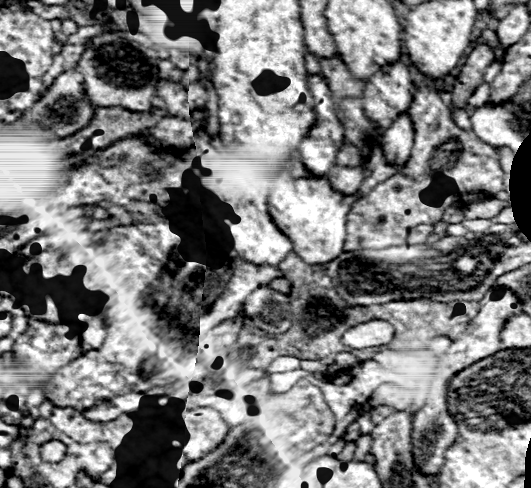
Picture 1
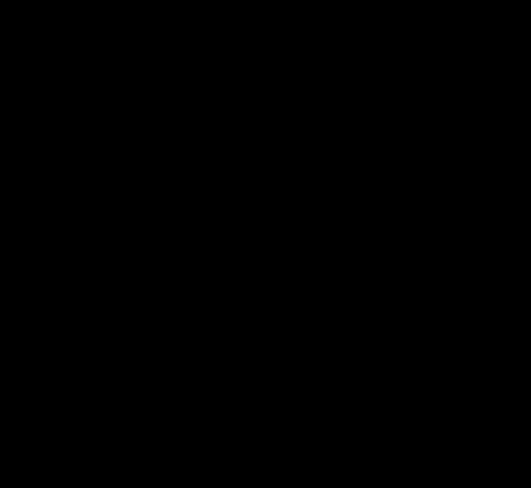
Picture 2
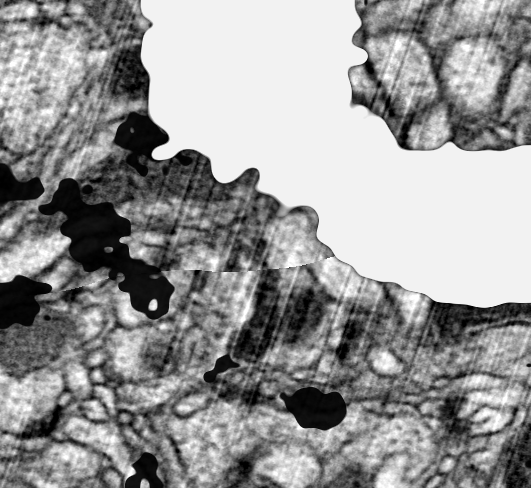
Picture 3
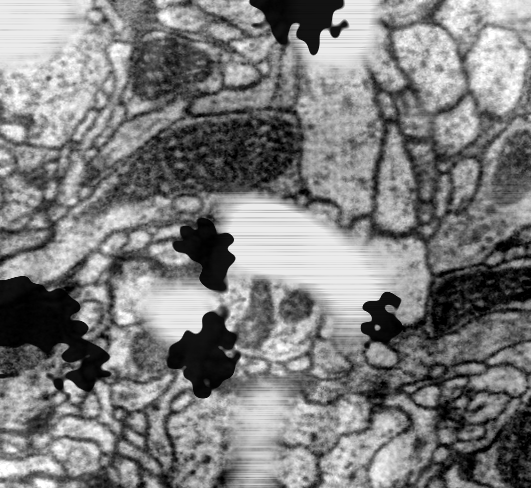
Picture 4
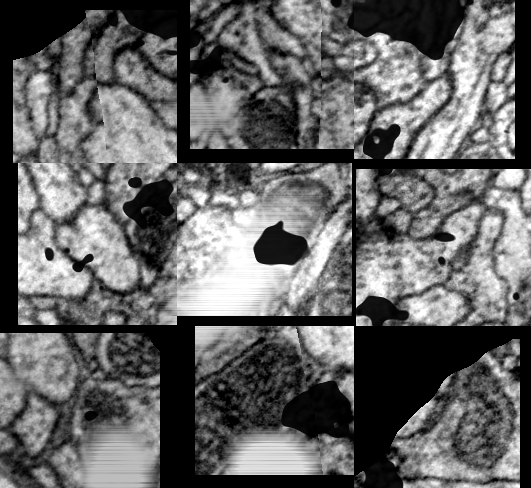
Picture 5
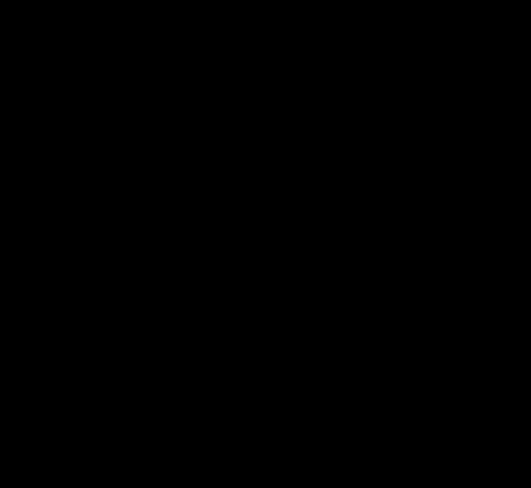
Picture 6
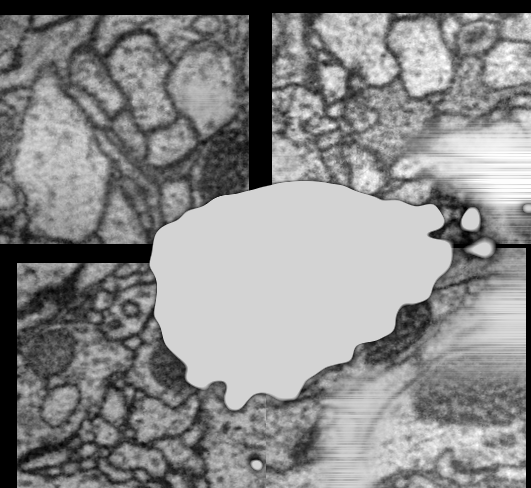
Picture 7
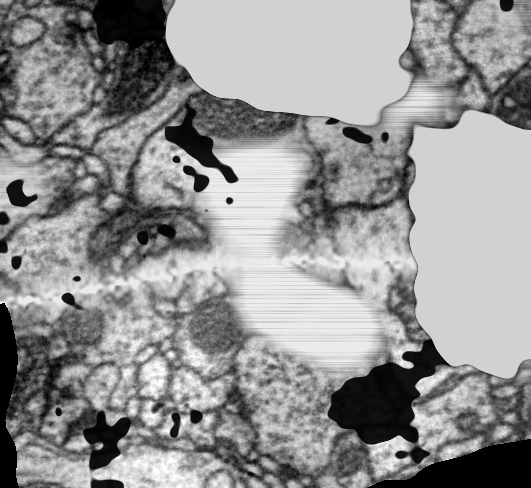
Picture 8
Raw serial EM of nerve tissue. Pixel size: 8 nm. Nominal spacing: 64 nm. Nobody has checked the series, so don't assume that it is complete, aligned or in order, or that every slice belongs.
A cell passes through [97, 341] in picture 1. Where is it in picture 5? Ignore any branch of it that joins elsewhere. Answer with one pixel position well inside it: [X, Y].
[242, 36]

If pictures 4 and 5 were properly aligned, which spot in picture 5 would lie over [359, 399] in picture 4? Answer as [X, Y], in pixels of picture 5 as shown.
[454, 213]

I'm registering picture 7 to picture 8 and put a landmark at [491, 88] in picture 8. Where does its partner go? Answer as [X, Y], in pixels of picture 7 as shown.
[200, 141]

